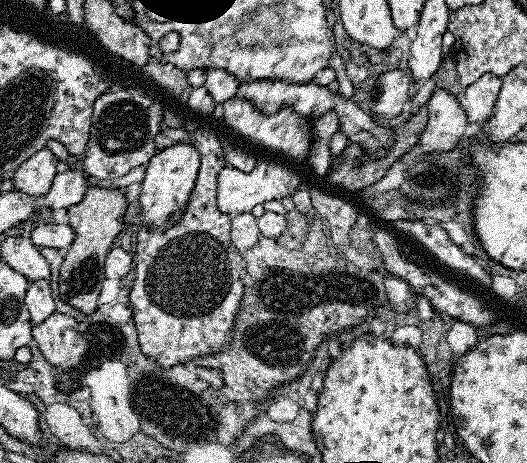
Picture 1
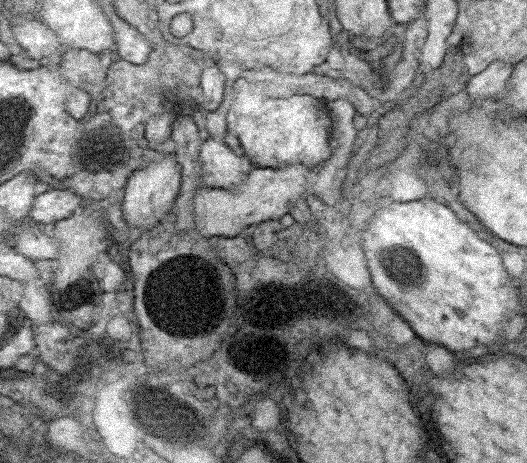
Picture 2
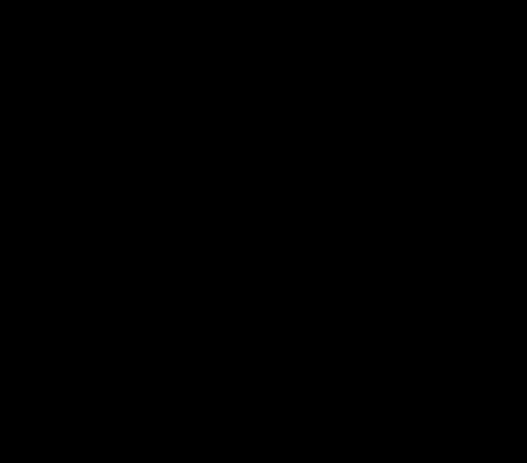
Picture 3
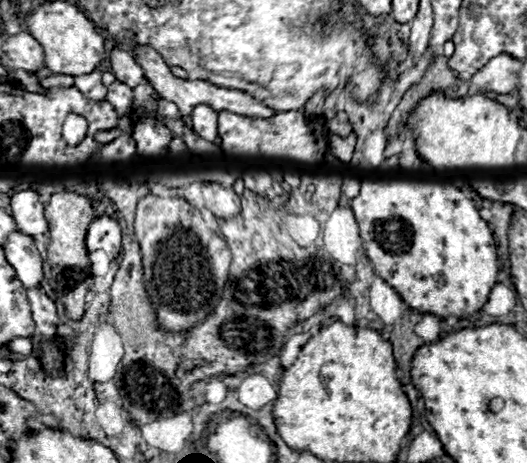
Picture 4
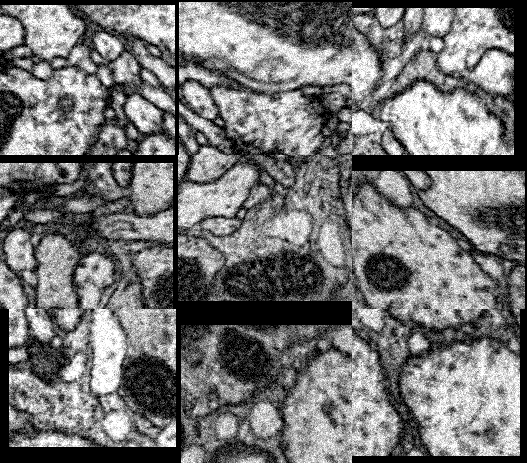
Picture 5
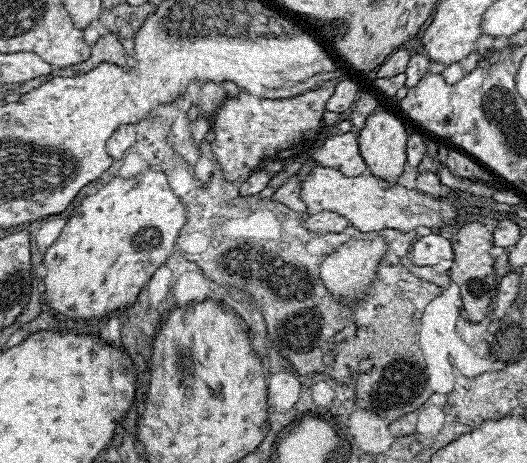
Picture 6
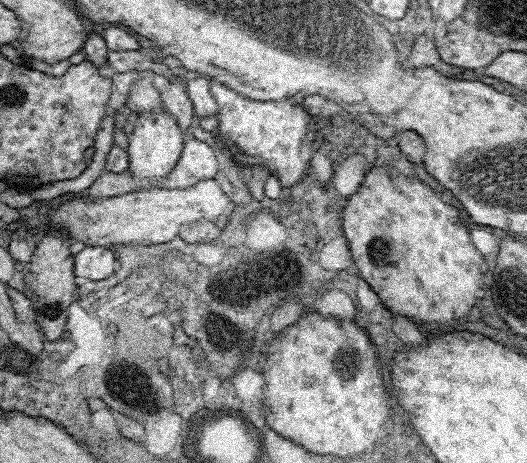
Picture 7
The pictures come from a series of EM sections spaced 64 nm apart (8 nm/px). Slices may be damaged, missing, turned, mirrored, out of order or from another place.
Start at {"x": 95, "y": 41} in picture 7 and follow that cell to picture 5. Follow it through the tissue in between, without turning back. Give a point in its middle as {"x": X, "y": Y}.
{"x": 81, "y": 58}

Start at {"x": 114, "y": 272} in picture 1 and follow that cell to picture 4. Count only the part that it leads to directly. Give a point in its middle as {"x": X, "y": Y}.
{"x": 103, "y": 234}

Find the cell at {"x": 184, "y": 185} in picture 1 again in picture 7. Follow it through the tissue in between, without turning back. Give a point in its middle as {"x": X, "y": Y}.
{"x": 155, "y": 145}

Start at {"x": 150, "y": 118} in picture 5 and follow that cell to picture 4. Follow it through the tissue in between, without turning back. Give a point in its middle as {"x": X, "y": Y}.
{"x": 153, "y": 138}

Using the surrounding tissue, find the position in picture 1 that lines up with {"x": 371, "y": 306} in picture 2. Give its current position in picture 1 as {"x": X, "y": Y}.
{"x": 385, "y": 286}

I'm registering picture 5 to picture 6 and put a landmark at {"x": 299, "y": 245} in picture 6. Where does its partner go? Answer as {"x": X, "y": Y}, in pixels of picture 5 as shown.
{"x": 235, "y": 240}

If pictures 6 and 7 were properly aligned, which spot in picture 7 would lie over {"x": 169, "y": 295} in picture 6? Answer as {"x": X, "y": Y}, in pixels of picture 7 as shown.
{"x": 359, "y": 315}

